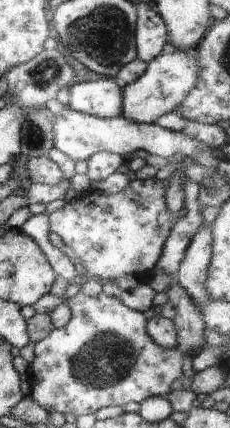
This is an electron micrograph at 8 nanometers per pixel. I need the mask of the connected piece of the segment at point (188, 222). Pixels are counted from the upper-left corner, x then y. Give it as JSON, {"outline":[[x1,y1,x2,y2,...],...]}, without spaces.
{"outline":[[184,175,185,208,188,210,188,214,183,218,178,218,170,230,162,255,155,267,160,272,166,272,168,275,178,273,180,262,182,262,192,238,204,225,203,214,200,212,198,204,198,192,199,184,187,179]]}

